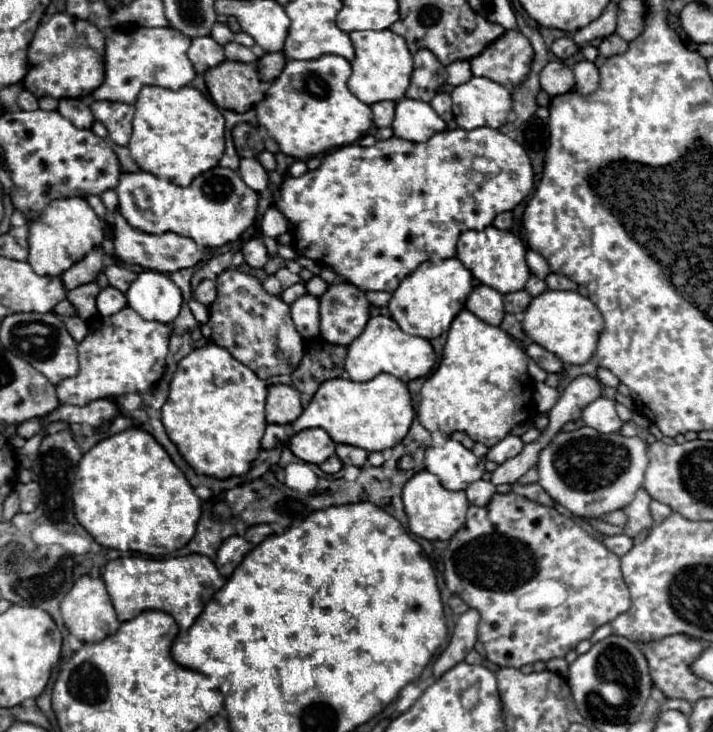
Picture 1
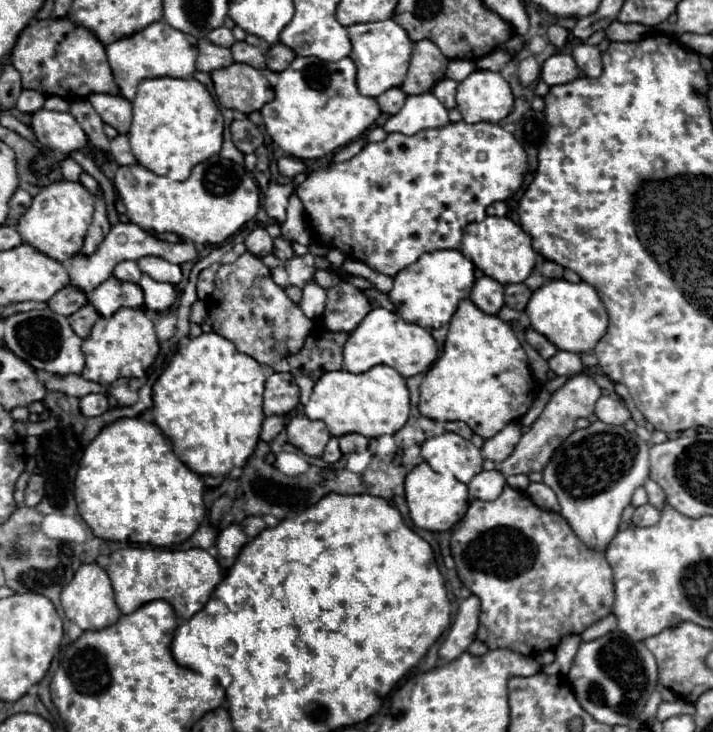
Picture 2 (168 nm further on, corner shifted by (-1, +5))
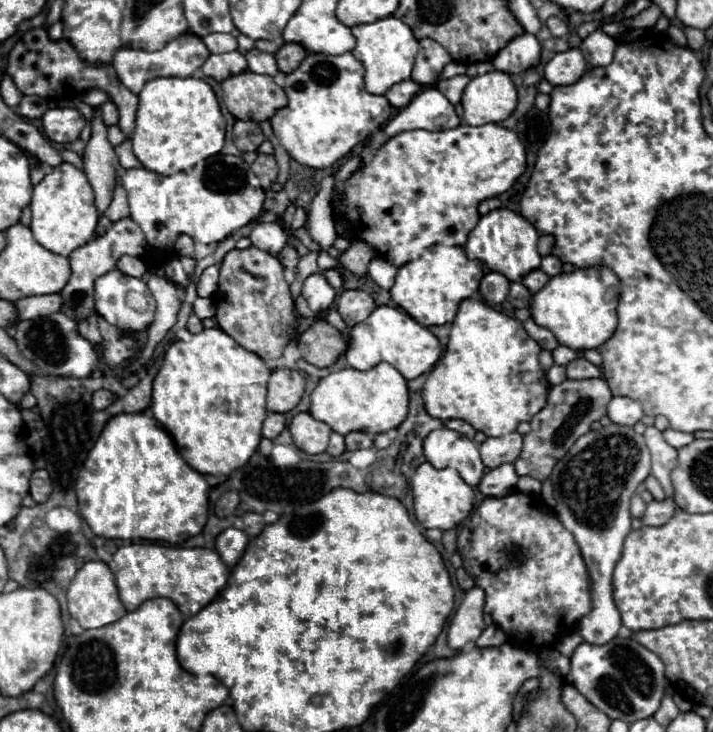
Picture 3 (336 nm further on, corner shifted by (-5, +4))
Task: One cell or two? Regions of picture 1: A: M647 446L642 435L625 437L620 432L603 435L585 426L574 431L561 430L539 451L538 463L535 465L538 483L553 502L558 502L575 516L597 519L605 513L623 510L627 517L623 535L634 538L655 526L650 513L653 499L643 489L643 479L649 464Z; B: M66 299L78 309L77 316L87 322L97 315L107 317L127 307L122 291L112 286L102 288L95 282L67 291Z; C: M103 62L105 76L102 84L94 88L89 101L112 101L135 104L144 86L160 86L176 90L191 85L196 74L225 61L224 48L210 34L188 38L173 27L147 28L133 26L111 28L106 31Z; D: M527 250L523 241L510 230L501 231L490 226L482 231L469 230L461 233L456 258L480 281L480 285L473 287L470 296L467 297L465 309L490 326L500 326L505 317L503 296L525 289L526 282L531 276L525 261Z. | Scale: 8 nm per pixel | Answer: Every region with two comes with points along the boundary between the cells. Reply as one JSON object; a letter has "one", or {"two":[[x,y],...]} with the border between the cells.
{"A":{"two":[[642,488],[633,495],[631,501],[623,509]]},"B":{"two":[[103,288],[95,297],[95,307],[98,314]]},"C":{"two":[[191,38],[186,55],[196,73]]},"D":{"two":[[480,284],[483,283],[491,286],[503,295]]}}

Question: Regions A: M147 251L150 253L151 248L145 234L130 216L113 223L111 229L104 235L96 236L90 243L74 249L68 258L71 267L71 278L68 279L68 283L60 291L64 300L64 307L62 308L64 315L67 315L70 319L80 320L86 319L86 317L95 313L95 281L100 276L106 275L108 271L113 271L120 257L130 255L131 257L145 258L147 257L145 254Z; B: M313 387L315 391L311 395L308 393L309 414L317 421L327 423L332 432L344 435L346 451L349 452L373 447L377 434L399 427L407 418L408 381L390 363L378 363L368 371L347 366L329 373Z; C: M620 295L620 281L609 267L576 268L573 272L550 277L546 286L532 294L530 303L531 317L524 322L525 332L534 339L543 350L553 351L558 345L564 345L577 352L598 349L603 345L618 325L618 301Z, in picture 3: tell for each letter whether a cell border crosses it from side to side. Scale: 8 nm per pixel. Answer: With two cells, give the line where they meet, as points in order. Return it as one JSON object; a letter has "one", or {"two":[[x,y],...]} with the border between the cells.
{"A":"one","B":{"two":[[344,435],[352,430],[365,430],[375,435]]},"C":{"two":[[530,318],[539,325],[544,326],[560,343]]}}

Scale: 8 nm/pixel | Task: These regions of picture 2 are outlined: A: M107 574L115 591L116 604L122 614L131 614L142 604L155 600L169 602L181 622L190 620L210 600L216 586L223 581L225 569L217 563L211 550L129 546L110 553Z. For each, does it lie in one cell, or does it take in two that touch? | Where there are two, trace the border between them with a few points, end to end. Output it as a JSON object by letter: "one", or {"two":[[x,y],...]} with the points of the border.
{"A":"one"}

